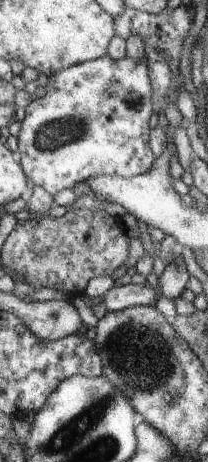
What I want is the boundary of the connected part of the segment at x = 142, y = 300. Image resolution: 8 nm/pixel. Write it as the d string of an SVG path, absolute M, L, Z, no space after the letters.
M150 284L146 286L124 285L122 287L112 286L98 300L107 312L120 312L131 306L151 306L155 304L156 293Z

